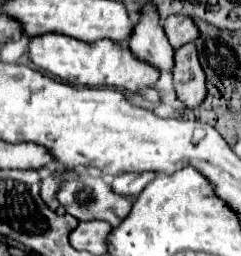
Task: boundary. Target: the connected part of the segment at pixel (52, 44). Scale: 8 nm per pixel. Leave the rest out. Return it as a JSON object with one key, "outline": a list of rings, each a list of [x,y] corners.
{"outline":[[[40,34],[30,38],[28,44],[28,58],[34,66],[40,70],[50,72],[56,78],[62,78],[70,84],[82,84],[82,86],[112,86],[112,88],[128,88],[132,92],[138,92],[142,86],[154,86],[160,74],[152,70],[152,66],[146,66],[140,62],[130,50],[124,50],[122,46],[116,46],[116,42],[108,42],[106,38],[100,42],[76,42],[74,38],[68,38],[64,34]]]}

